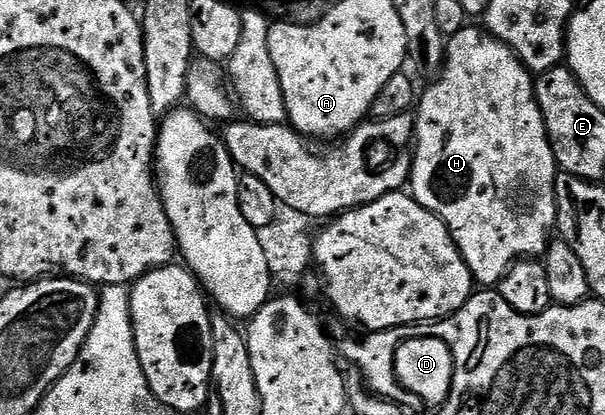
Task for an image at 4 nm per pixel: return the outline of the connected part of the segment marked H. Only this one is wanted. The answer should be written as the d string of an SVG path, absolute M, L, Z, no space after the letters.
M469 24L465 26L462 32L458 32L453 38L447 39L443 67L438 77L433 81L437 82L425 94L423 91L419 95L418 105L414 110L416 141L412 155L410 193L418 204L422 204L422 208L434 212L448 225L450 236L454 240L462 260L466 260L473 279L481 287L492 288L504 279L504 275L515 262L539 259L547 250L548 243L556 230L556 175L558 167L552 145L548 139L540 105L536 103L536 87L533 75L523 66L520 57L509 46L499 42L493 34L488 33L487 29L477 26Z

